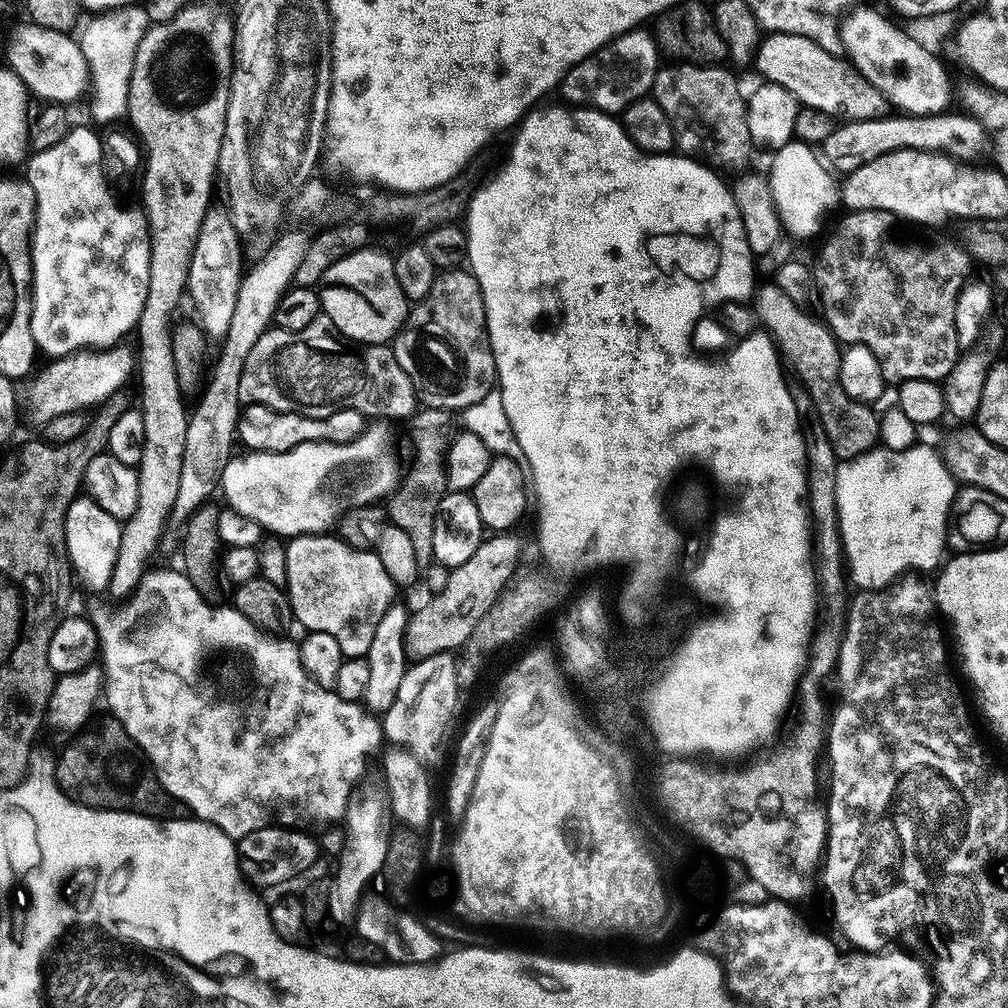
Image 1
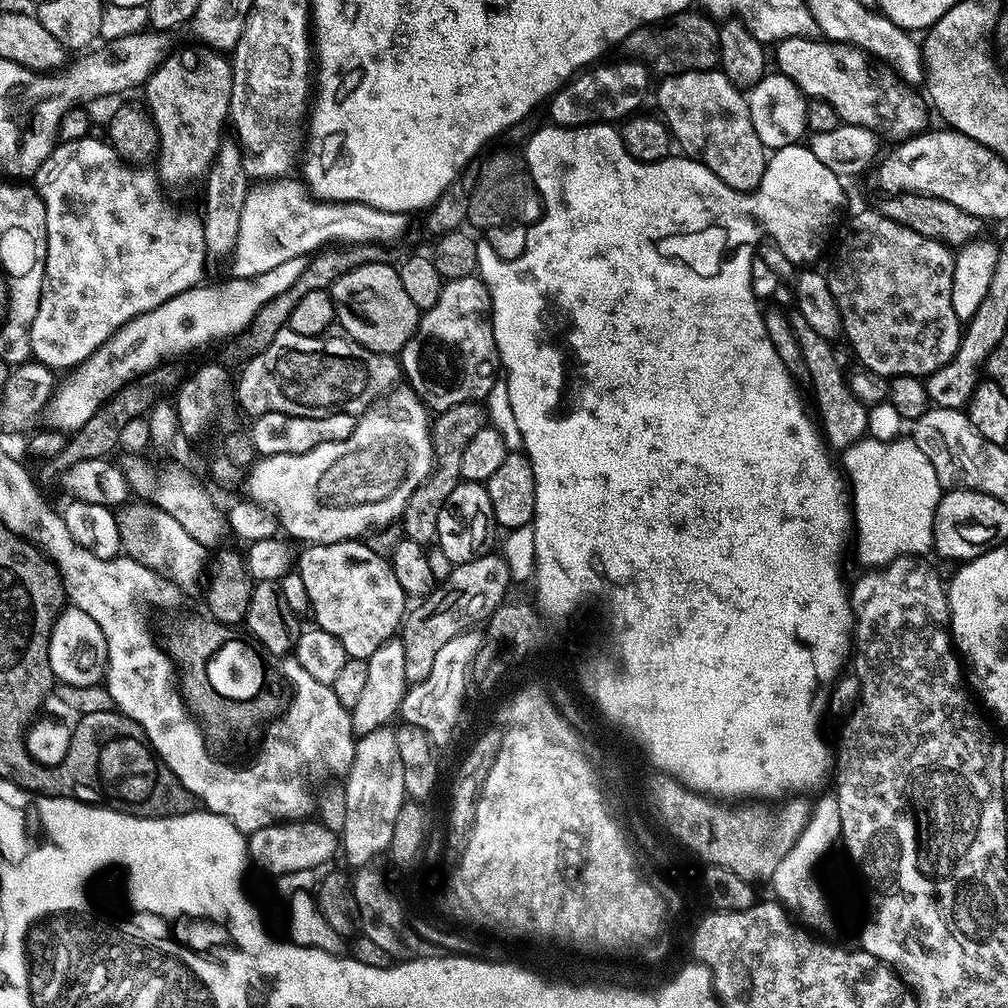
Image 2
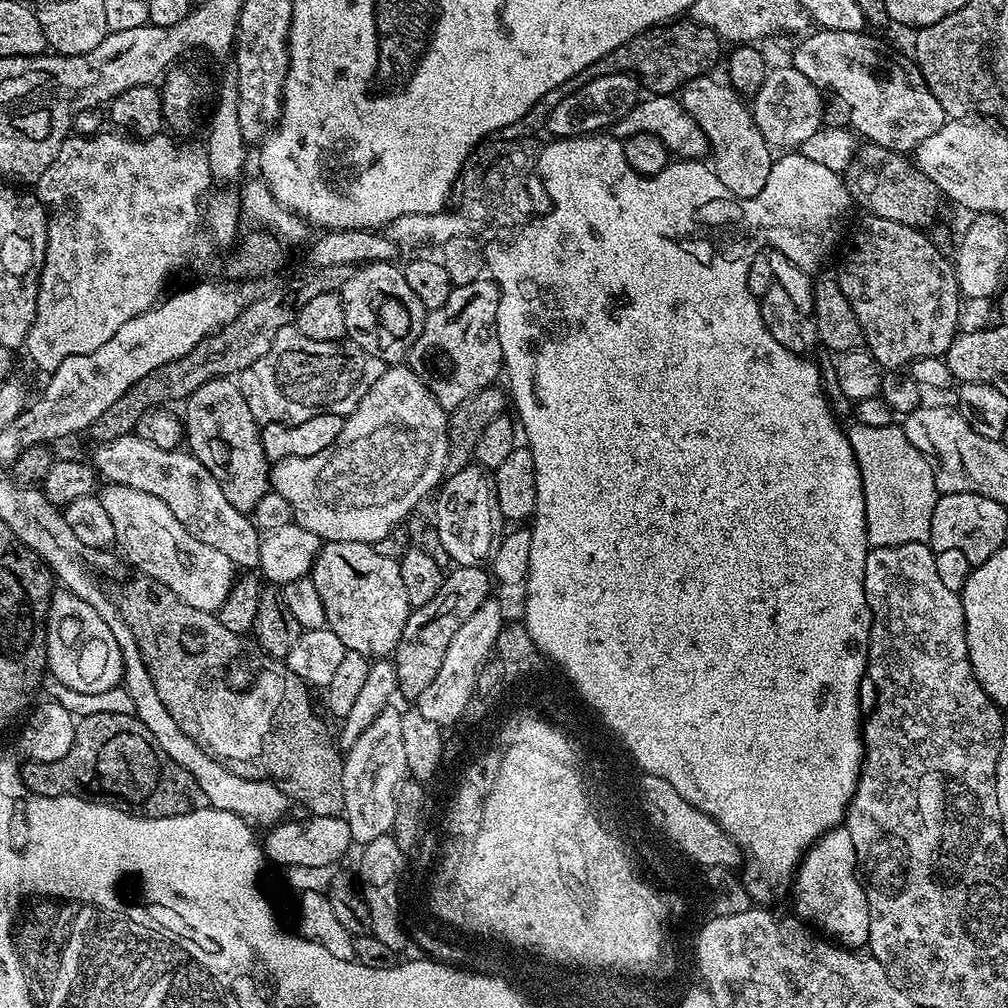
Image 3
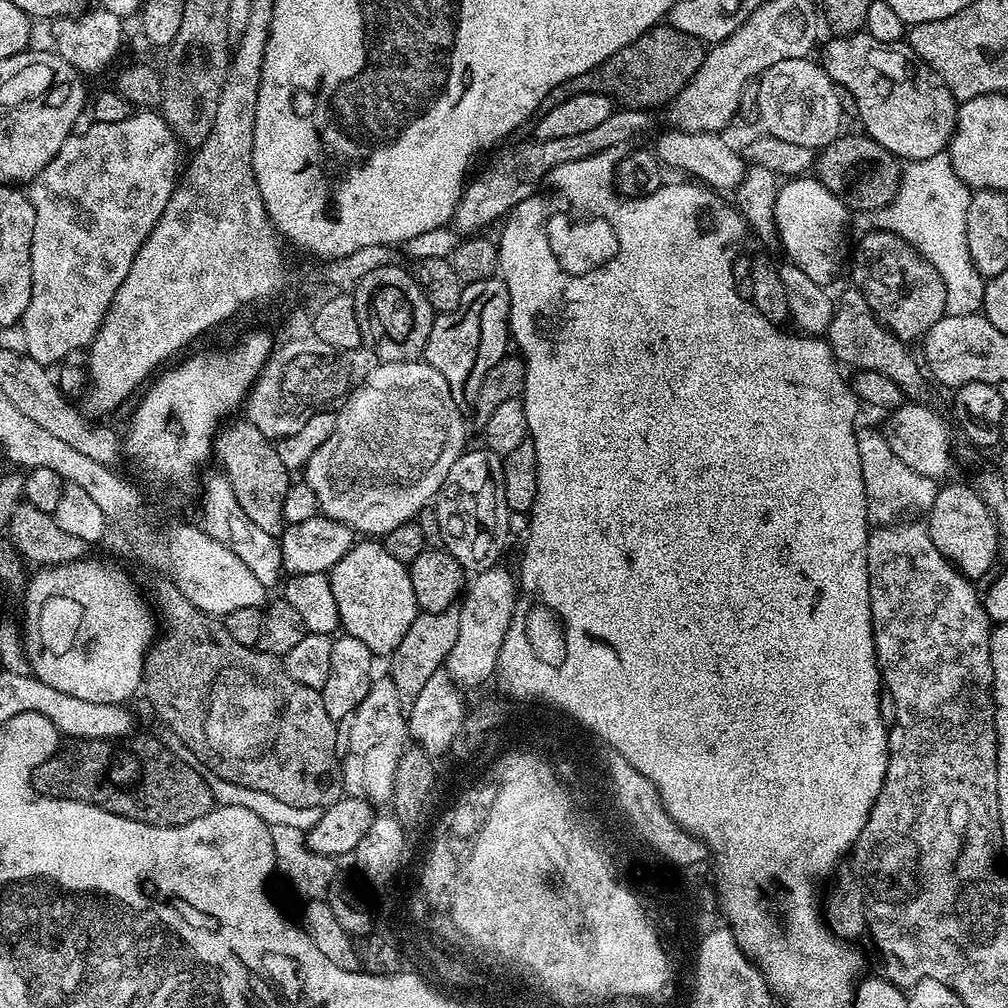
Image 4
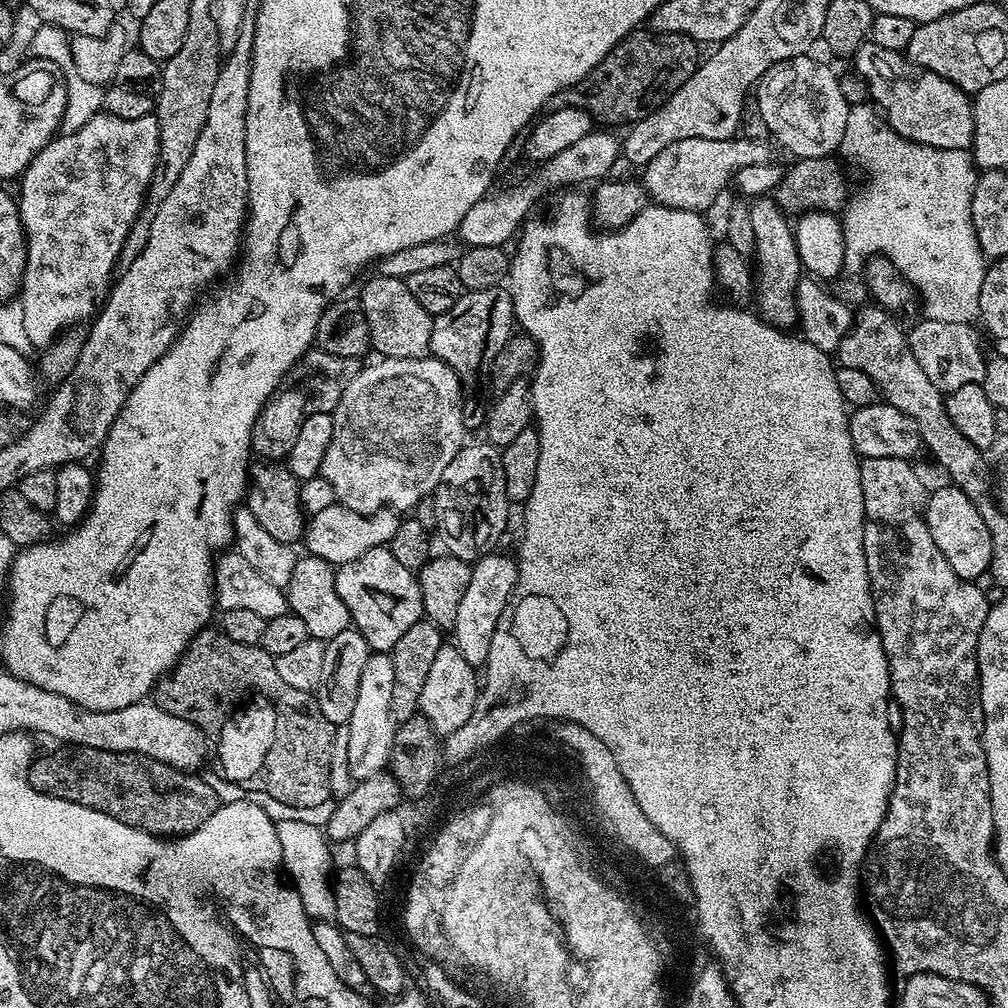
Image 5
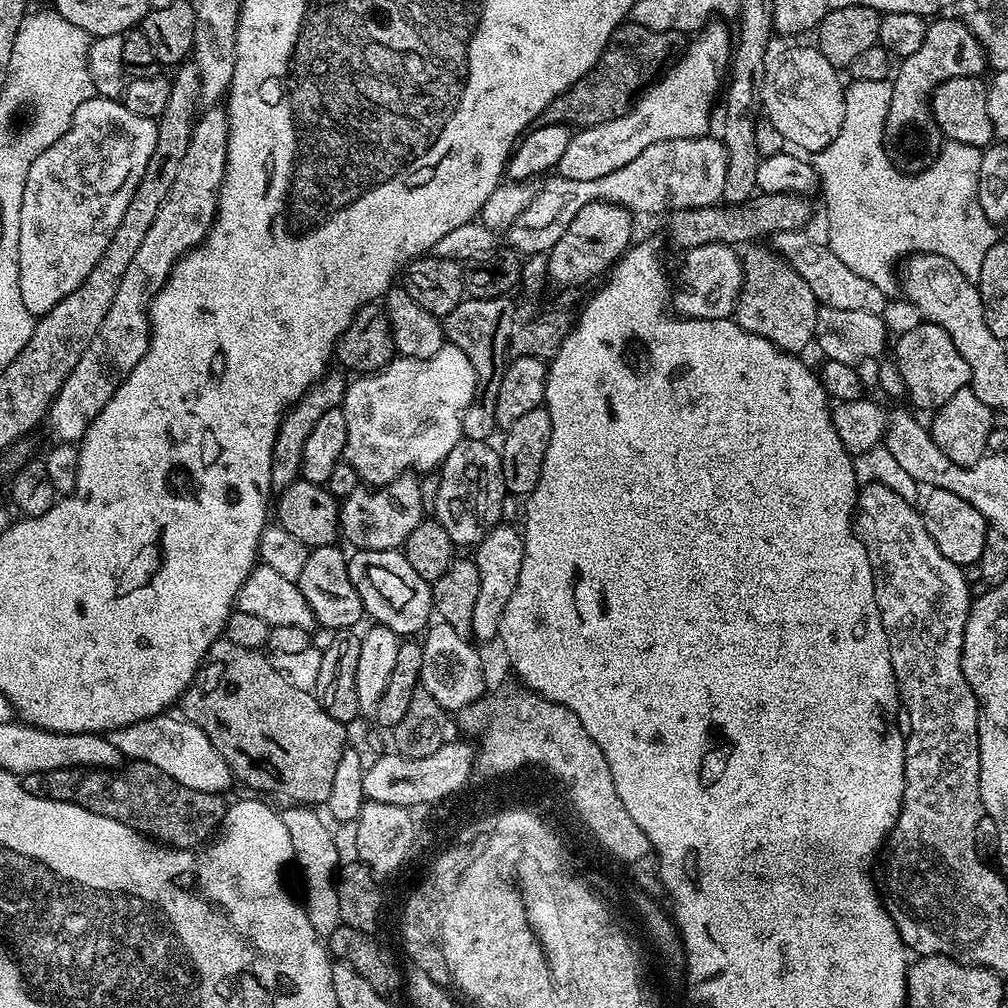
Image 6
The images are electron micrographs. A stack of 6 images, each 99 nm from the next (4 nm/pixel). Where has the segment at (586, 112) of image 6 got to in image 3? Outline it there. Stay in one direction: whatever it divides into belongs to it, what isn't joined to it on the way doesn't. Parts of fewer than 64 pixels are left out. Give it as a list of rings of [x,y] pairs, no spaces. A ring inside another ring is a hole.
[[[677,18],[671,22],[658,24],[654,28],[648,28],[616,49],[613,55],[604,56],[598,62],[586,66],[586,70],[562,82],[562,86],[554,86],[554,90],[546,90],[546,94],[542,94],[542,98],[538,98],[538,102],[534,102],[534,106],[530,106],[530,110],[526,110],[526,114],[518,118],[518,122],[500,128],[499,139],[517,140],[523,136],[535,137],[537,135],[535,132],[545,127],[548,115],[552,113],[554,106],[558,106],[558,102],[562,102],[562,98],[574,94],[574,90],[578,90],[596,76],[605,76],[617,69],[627,70],[649,93],[658,96],[679,93],[685,84],[699,76],[709,75],[713,71],[711,68],[716,63],[718,65],[721,63],[720,47],[722,47],[722,41],[716,32],[696,23],[691,18]]]

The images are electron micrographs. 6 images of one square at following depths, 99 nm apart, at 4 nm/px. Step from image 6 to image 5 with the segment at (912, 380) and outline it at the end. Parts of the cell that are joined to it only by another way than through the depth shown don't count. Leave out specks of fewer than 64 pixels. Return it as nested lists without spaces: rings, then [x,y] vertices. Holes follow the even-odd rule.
[[[921,319],[921,324],[916,324],[907,333],[910,350],[914,350],[914,358],[918,358],[918,366],[922,366],[926,378],[934,382],[934,386],[942,393],[958,390],[958,386],[978,384],[983,381],[986,374],[986,352],[980,349],[980,340],[976,337],[976,328],[971,324],[955,324],[954,322],[938,322],[937,320]]]

